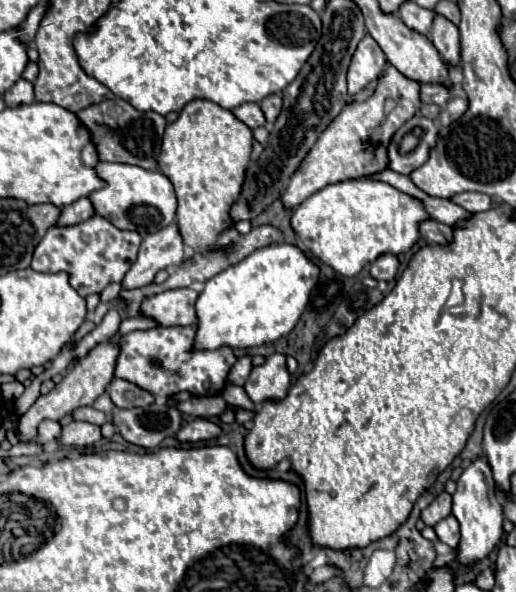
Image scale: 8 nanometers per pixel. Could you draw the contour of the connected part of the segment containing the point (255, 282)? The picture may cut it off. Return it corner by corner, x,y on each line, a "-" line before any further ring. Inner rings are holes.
276,243
256,249
240,263
206,281
196,301
198,333
194,347
258,347
288,335
304,313
318,279
320,267
296,245

